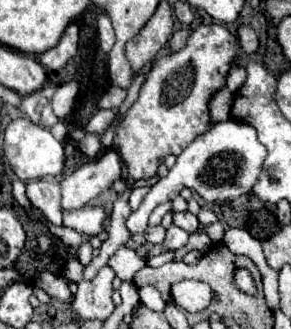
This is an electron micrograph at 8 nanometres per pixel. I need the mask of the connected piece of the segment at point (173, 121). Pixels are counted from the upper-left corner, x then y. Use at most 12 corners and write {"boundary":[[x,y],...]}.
{"boundary":[[221,24],[155,58],[109,128],[127,168],[93,280],[131,232],[129,194],[213,126],[241,52]]}

